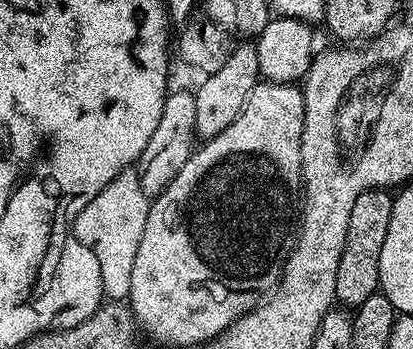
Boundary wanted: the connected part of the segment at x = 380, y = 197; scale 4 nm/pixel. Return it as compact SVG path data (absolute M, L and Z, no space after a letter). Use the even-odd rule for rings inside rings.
M389 189L369 190L360 196L356 196L356 204L352 204L352 216L348 220L348 236L344 240L344 252L340 252L340 268L336 268L336 299L343 307L357 308L360 304L364 304L364 300L368 300L368 296L379 293L380 287L380 252L384 249L384 236L388 236L388 220L392 220L392 208L394 207L394 194Z

